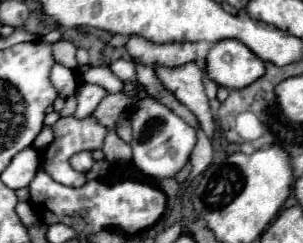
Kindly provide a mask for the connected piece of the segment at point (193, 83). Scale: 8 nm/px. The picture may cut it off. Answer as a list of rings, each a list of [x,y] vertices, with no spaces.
[[[196,62],[178,68],[156,66],[156,76],[198,118],[204,134],[212,138],[216,132],[216,122],[214,122],[214,112],[210,108],[210,100],[206,98],[204,92],[204,82],[206,82],[204,68],[200,68]]]

